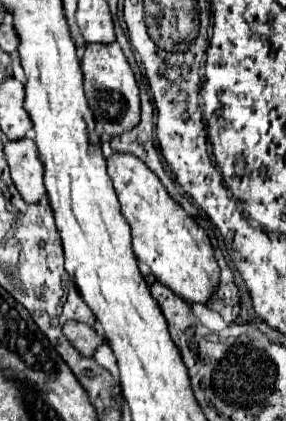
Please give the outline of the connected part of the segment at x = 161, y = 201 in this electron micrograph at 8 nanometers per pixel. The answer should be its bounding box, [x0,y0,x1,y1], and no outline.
[108,154,220,304]

